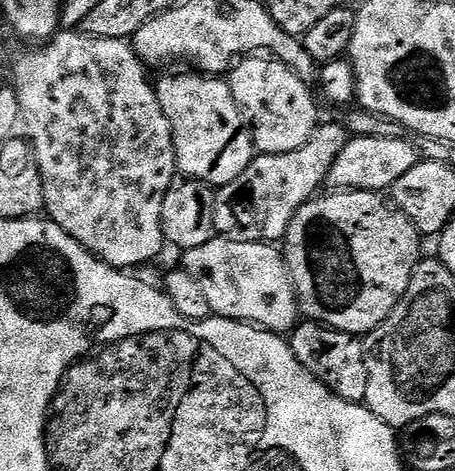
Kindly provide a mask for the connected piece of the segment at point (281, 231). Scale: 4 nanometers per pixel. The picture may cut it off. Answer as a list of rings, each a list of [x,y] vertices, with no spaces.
[[[322,121],[317,131],[303,144],[303,148],[295,148],[295,152],[279,152],[278,154],[257,154],[251,160],[251,164],[243,172],[243,176],[235,176],[231,184],[220,187],[215,193],[215,228],[221,236],[233,236],[239,233],[242,242],[268,242],[277,244],[282,241],[291,224],[295,220],[295,212],[303,208],[312,198],[318,197],[317,190],[329,181],[331,164],[335,164],[339,152],[347,148],[351,135],[344,125],[337,122]]]

